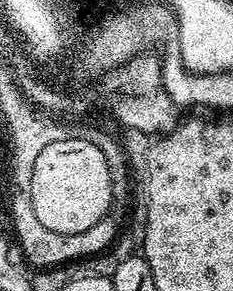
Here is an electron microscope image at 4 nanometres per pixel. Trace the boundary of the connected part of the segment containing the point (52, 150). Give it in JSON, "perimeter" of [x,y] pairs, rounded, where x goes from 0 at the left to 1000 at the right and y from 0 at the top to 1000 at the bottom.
{"perimeter":[[[356,474],[270,478],[266,488],[227,488],[167,519],[167,540],[124,584],[116,646],[167,766],[185,766],[185,780],[219,794],[258,801],[335,801],[373,794],[373,780],[408,780],[408,766],[438,759],[472,729],[468,704],[489,701],[481,601],[468,598],[464,553],[425,502]]]}

